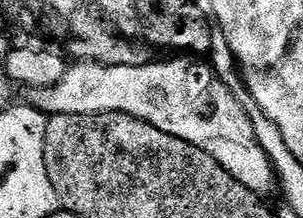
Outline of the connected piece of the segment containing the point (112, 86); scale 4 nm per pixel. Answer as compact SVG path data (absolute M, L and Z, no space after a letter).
M171 56L168 62L152 60L141 67L107 67L99 63L76 61L68 65L61 80L57 84L46 86L40 90L31 90L30 105L48 116L53 114L128 114L137 120L145 120L153 124L161 132L169 132L169 136L177 136L177 140L185 140L201 152L209 152L233 180L245 184L253 193L267 196L271 189L276 189L275 170L271 167L265 148L257 140L253 132L251 117L239 95L228 83L222 82L215 74L214 66L195 56Z

